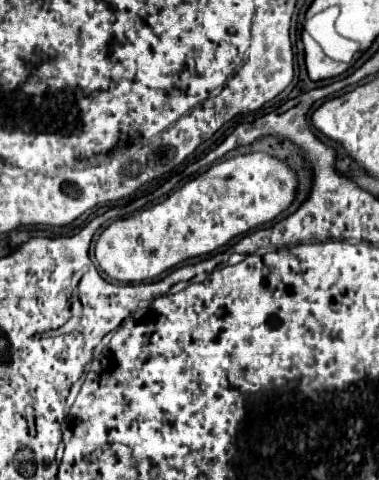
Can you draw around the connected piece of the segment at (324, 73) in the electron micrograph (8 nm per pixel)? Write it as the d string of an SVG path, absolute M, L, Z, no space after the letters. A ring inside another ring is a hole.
M302 35L302 37L304 37L304 49L306 49L306 69L308 69L308 77L312 81L332 79L332 77L342 75L348 69L344 63L328 59L318 43L306 41L306 35Z

